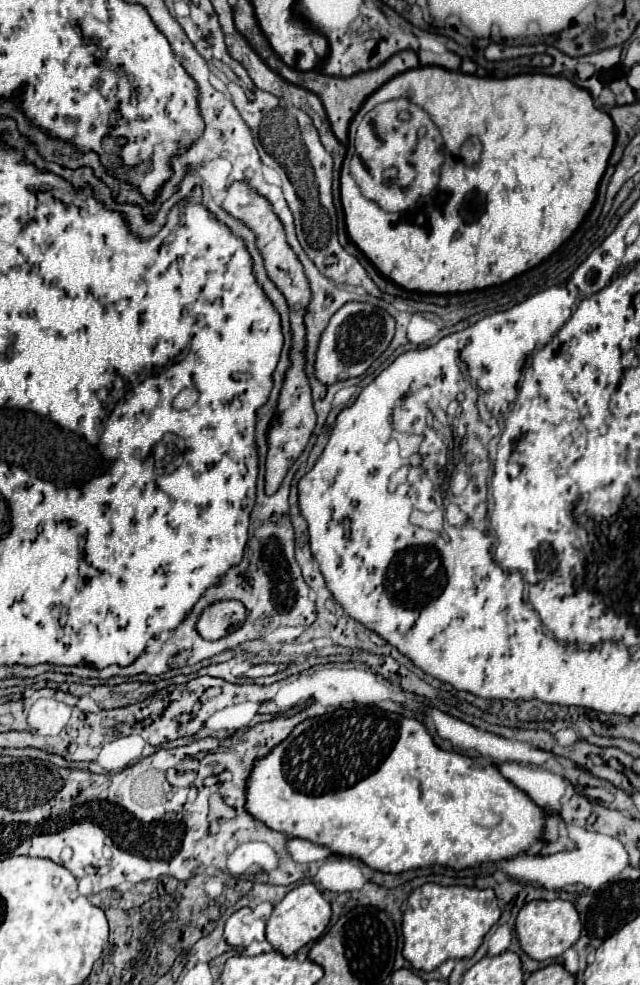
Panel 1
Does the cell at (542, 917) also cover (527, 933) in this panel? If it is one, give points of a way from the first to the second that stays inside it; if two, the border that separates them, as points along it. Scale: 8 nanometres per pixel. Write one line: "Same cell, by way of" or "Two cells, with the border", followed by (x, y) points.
Same cell, by way of (534, 925)

